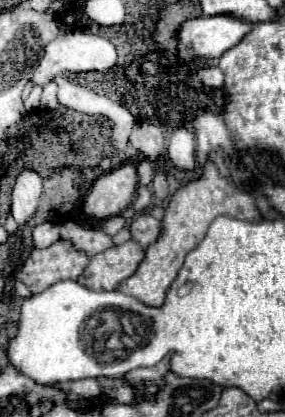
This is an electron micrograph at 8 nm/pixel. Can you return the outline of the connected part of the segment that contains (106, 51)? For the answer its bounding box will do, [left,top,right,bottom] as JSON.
[33,31,117,85]

